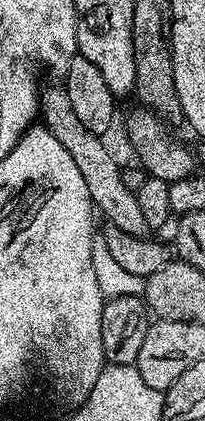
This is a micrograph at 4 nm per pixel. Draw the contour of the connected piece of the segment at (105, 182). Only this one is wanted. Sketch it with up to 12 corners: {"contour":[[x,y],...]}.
{"contour":[[60,83],[39,120],[71,154],[94,209],[123,234],[148,237],[136,191],[105,140],[79,122]]}

